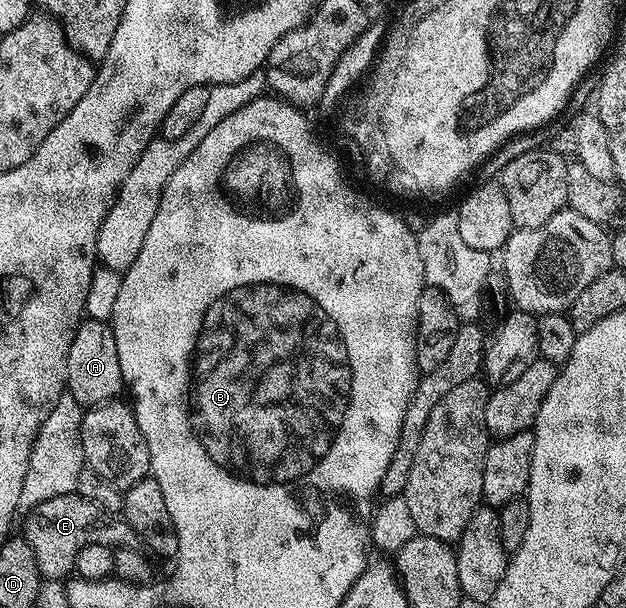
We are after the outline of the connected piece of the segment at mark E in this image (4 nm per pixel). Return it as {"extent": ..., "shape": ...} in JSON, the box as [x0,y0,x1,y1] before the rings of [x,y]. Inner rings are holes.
{"extent":[24,494,140,581],"shape":[[[71,494],[60,498],[48,498],[40,506],[29,511],[24,535],[32,554],[36,554],[36,566],[47,580],[61,581],[74,572],[76,554],[89,544],[99,544],[109,548],[136,548],[140,541],[136,530],[121,515],[105,512],[98,504],[83,496]]]}

